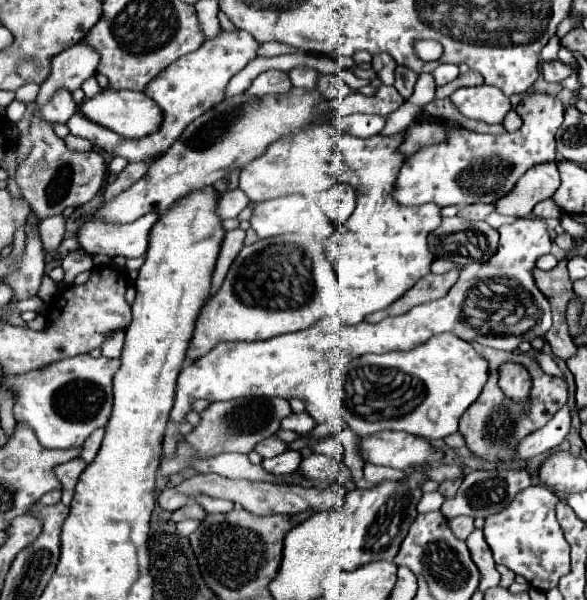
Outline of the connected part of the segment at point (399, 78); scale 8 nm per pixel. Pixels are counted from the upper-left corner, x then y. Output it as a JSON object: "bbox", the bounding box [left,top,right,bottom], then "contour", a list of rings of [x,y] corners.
{"bbox":[395,67,417,99],"contour":[[[407,67],[395,69],[395,89],[401,93],[403,99],[409,99],[413,95],[413,85],[417,81],[417,73],[409,71]]]}

